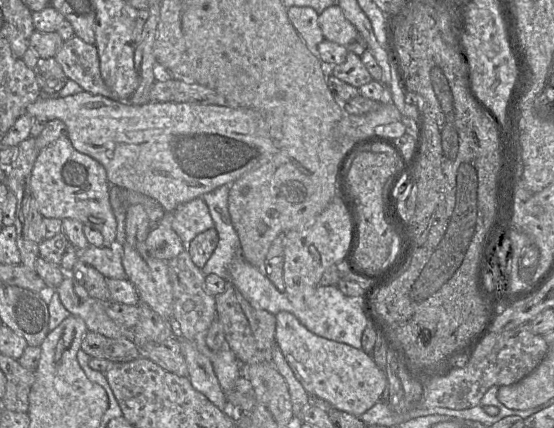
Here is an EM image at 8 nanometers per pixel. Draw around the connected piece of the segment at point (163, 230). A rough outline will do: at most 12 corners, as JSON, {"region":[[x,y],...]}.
{"region":[[171,223],[145,240],[150,256],[168,261],[186,248]]}

